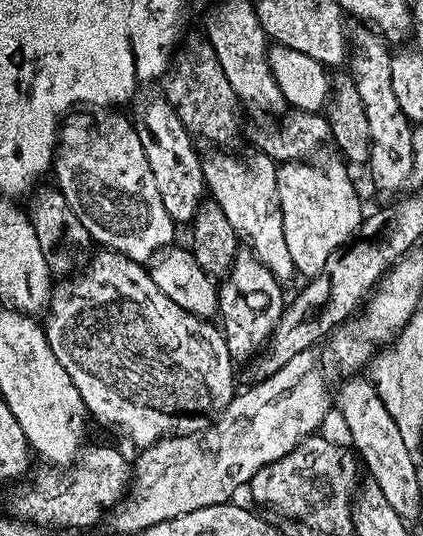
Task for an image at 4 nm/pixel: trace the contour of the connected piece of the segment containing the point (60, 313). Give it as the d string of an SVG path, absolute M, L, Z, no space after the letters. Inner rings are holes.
M102 250L99 253L75 280L62 278L53 285L50 303L44 312L48 346L52 346L52 354L56 354L60 366L68 370L68 378L80 390L87 413L104 427L115 428L138 450L160 439L206 428L208 420L202 416L217 417L236 395L236 361L230 356L221 327L176 306L152 282L149 271L139 261L129 260L119 252Z

